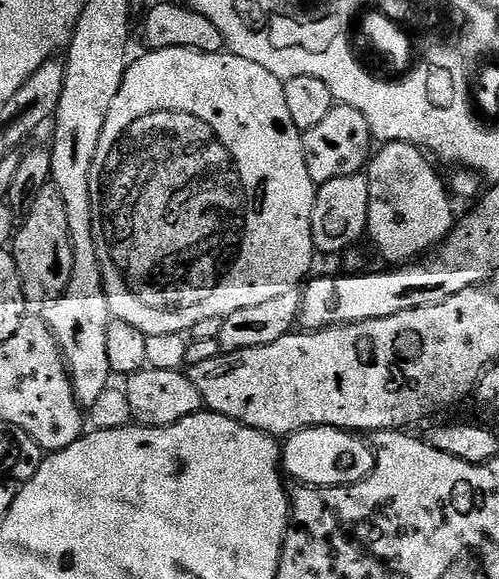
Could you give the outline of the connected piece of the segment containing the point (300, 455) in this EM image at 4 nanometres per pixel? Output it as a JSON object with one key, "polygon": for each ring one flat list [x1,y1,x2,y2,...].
{"polygon":[[303,428,286,437,281,446,282,471,304,487,347,487,363,481,372,472,374,465,375,454,370,445,362,437,346,429]]}

